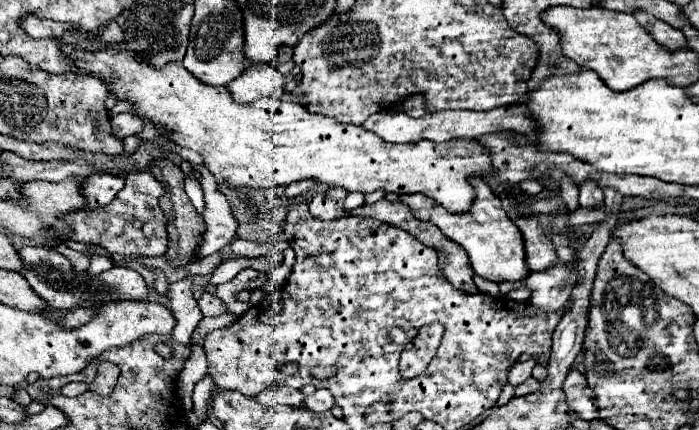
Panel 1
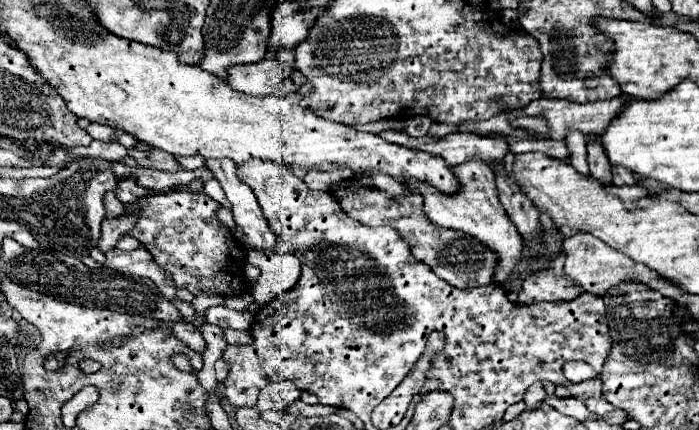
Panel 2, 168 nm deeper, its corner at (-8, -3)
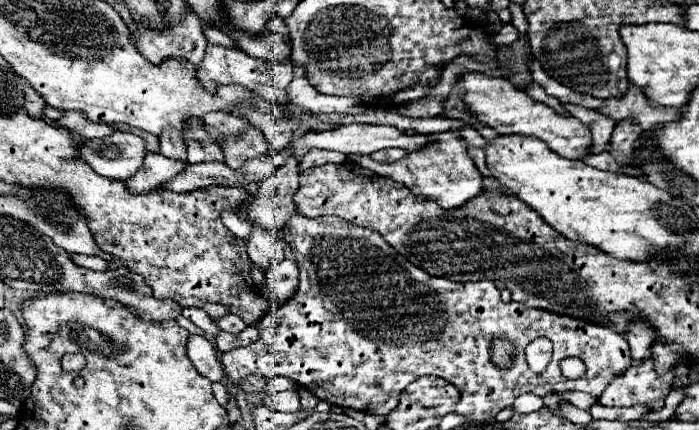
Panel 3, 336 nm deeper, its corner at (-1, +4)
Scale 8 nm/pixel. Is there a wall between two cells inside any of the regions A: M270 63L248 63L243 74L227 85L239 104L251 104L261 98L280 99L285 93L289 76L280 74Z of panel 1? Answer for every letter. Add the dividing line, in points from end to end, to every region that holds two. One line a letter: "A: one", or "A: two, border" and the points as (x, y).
A: one

